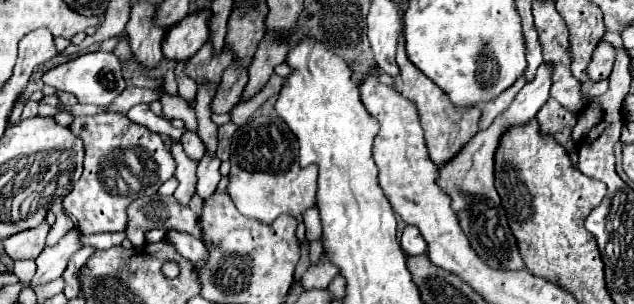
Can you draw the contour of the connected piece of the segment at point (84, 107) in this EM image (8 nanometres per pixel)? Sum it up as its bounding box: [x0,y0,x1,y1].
[59,104,104,116]

